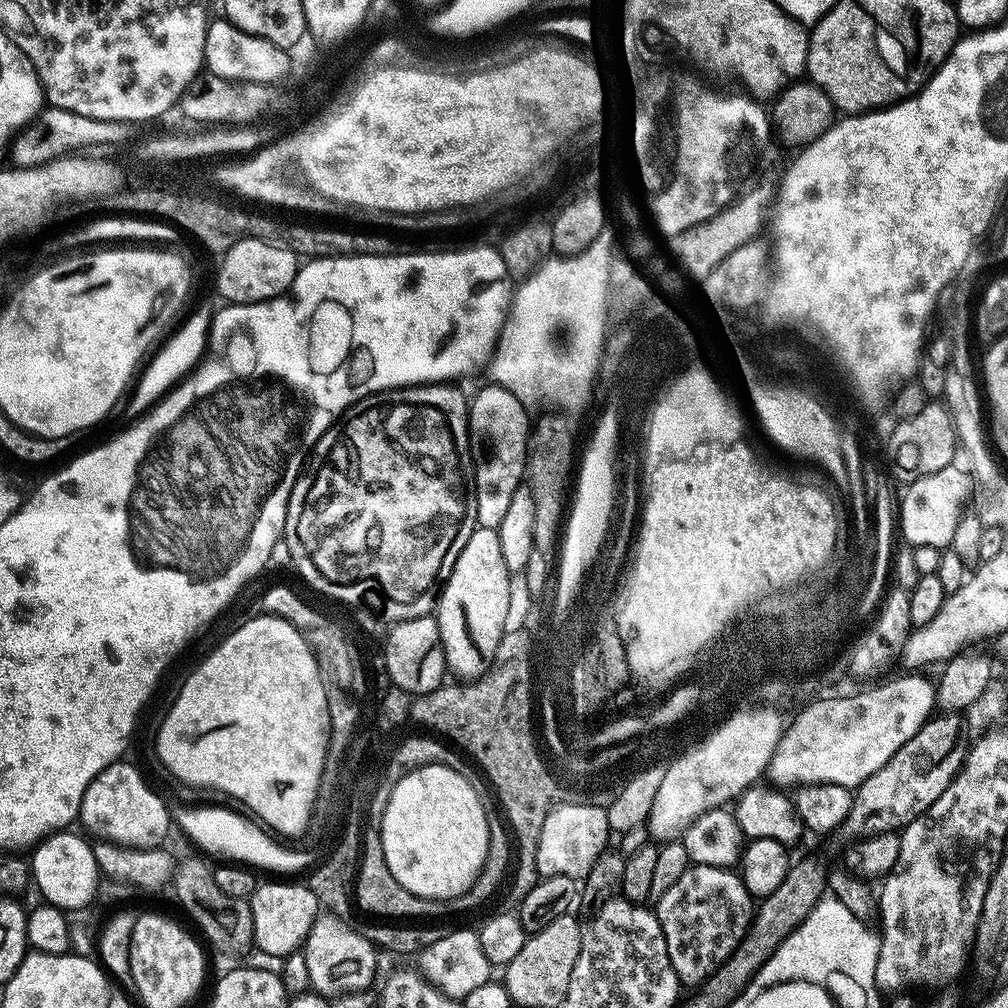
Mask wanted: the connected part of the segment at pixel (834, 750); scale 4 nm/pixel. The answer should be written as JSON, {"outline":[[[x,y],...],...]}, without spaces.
{"outline":[[[904,674],[897,680],[888,680],[877,688],[856,692],[853,696],[838,696],[834,700],[826,698],[818,705],[818,710],[808,718],[801,718],[789,728],[788,734],[781,737],[772,760],[768,763],[767,779],[773,785],[792,784],[837,784],[849,790],[855,789],[874,770],[881,768],[907,740],[914,738],[918,730],[933,715],[936,703],[937,685],[932,684],[924,674]]]}

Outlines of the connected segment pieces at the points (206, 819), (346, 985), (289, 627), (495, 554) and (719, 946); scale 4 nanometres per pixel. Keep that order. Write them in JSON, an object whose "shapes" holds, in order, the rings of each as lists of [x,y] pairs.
{"shapes":[[[[172,804],[171,819],[180,826],[181,830],[194,840],[207,855],[218,854],[220,858],[243,864],[258,870],[272,870],[274,872],[298,872],[313,867],[316,856],[304,850],[292,850],[276,842],[261,825],[250,822],[242,815],[228,809],[216,806],[182,806]]],[[[325,911],[317,916],[302,945],[306,966],[310,970],[312,988],[327,998],[340,996],[343,992],[363,992],[376,976],[377,949],[361,929],[359,932],[350,925],[348,920]]],[[[261,614],[253,620],[245,622],[241,628],[236,628],[208,657],[204,660],[204,668],[196,668],[184,680],[172,709],[164,716],[160,724],[160,733],[156,736],[156,752],[160,760],[180,780],[188,784],[197,784],[200,788],[217,788],[244,804],[252,804],[256,812],[260,812],[259,823],[265,829],[279,834],[282,831],[288,836],[304,836],[309,831],[310,819],[306,816],[306,802],[312,801],[314,794],[314,778],[320,772],[322,752],[321,724],[325,716],[325,706],[322,704],[322,678],[320,668],[316,665],[316,655],[308,649],[308,644],[302,638],[300,631],[290,622],[277,616]]],[[[473,527],[470,538],[466,538],[466,546],[462,546],[462,554],[458,554],[458,562],[454,562],[454,570],[444,584],[434,609],[434,615],[440,627],[440,641],[444,647],[444,663],[452,668],[460,678],[475,678],[486,671],[498,650],[498,642],[504,637],[503,622],[510,603],[510,590],[514,587],[510,573],[500,546],[500,536],[495,528]]],[[[690,865],[682,877],[674,882],[666,894],[655,903],[654,911],[666,938],[667,953],[675,974],[683,985],[701,985],[712,976],[716,969],[735,952],[747,936],[754,918],[754,900],[746,890],[741,877],[731,869]]]]}

